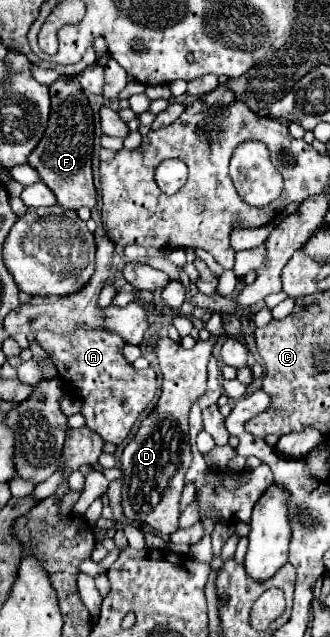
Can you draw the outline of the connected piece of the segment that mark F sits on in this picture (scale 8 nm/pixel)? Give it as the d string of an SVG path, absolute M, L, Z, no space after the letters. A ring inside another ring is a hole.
M61 76L49 86L51 92L51 116L43 140L29 156L29 166L33 166L41 180L53 190L57 202L63 208L79 210L81 206L93 208L97 204L97 192L91 174L91 152L93 152L93 112L89 108L87 96L79 86L75 76Z

